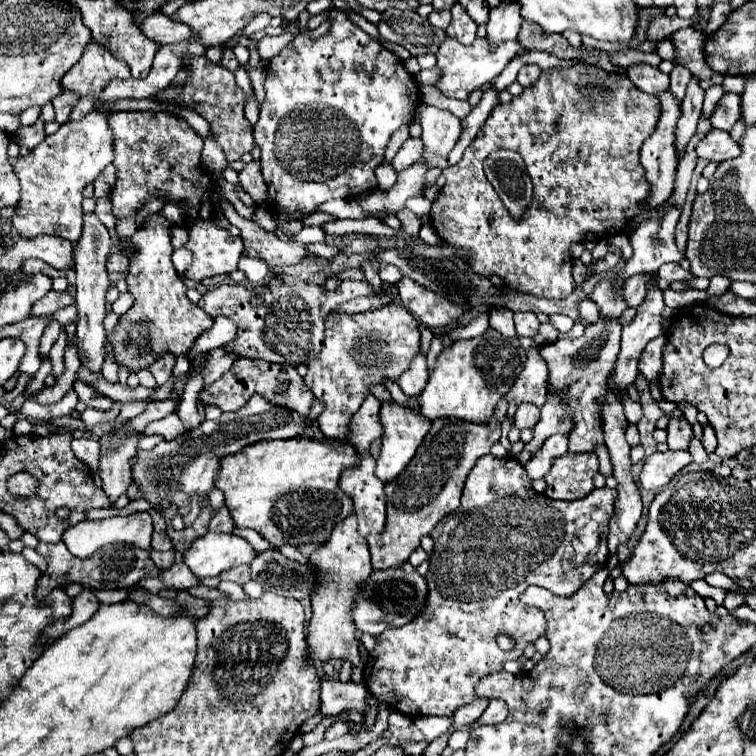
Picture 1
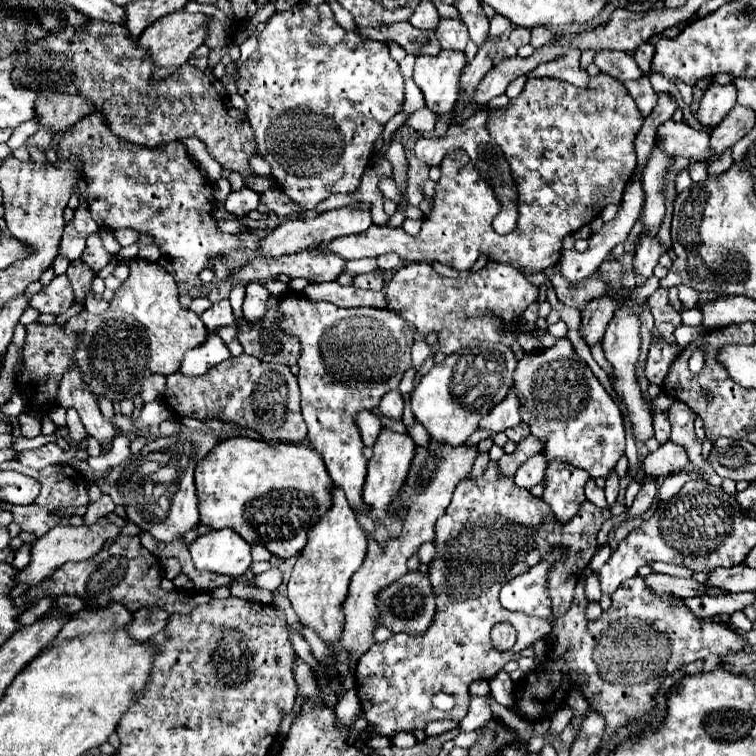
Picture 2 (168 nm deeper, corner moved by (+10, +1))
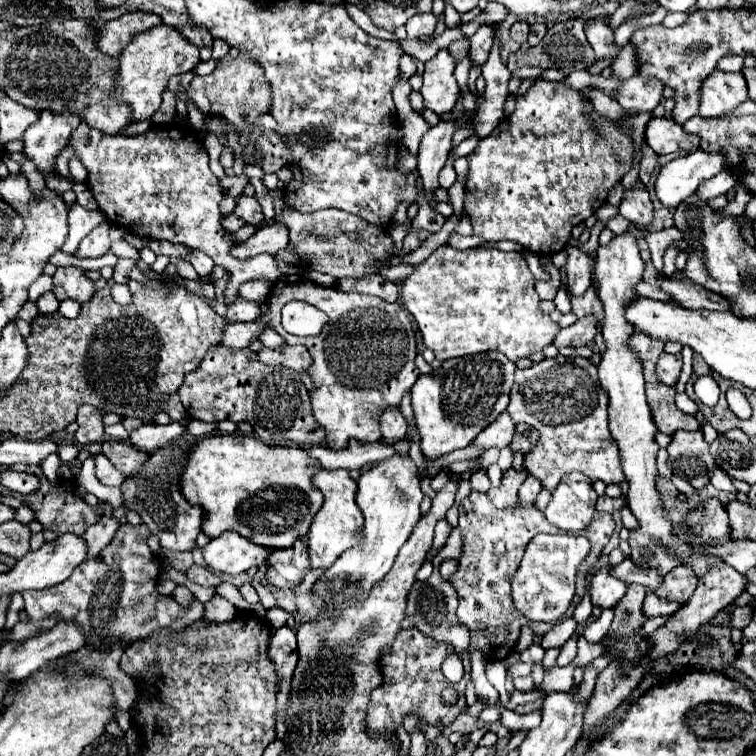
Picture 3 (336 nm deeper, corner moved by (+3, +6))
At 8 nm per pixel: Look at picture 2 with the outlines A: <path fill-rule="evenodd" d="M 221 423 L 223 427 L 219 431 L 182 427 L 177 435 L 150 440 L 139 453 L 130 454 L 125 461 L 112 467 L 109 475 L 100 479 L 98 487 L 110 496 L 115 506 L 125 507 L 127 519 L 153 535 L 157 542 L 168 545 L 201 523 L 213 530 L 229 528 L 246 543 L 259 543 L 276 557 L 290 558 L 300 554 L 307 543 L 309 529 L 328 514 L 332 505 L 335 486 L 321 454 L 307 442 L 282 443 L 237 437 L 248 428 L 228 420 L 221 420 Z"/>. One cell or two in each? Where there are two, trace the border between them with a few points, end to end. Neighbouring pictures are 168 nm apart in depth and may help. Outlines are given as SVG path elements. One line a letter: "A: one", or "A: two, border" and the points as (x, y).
A: two, border (236, 436), (234, 435), (219, 442), (194, 468), (194, 485), (200, 522)

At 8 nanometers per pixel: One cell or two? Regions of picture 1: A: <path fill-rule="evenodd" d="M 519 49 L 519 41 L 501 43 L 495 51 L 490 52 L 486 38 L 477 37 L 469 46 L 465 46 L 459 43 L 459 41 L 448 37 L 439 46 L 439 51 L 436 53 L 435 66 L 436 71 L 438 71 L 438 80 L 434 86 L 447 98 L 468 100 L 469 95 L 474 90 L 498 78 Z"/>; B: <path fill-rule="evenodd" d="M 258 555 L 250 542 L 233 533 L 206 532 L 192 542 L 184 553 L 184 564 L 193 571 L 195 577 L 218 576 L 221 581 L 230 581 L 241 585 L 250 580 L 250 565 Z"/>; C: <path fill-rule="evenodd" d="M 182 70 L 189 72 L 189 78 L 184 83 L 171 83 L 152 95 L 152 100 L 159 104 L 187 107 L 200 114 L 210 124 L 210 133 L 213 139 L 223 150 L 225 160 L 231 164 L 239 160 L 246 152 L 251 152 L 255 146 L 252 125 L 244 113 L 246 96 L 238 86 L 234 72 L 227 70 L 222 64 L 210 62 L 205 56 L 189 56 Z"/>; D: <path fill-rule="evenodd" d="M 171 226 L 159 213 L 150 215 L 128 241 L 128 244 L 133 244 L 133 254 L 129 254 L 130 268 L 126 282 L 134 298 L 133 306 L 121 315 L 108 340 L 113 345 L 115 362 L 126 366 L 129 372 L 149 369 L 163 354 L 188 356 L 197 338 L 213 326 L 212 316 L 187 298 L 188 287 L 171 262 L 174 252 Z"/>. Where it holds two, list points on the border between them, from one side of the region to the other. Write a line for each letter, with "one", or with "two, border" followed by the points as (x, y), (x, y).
A: one
B: two, border (249, 565), (241, 564), (230, 567), (224, 570), (218, 577)
C: one
D: one

